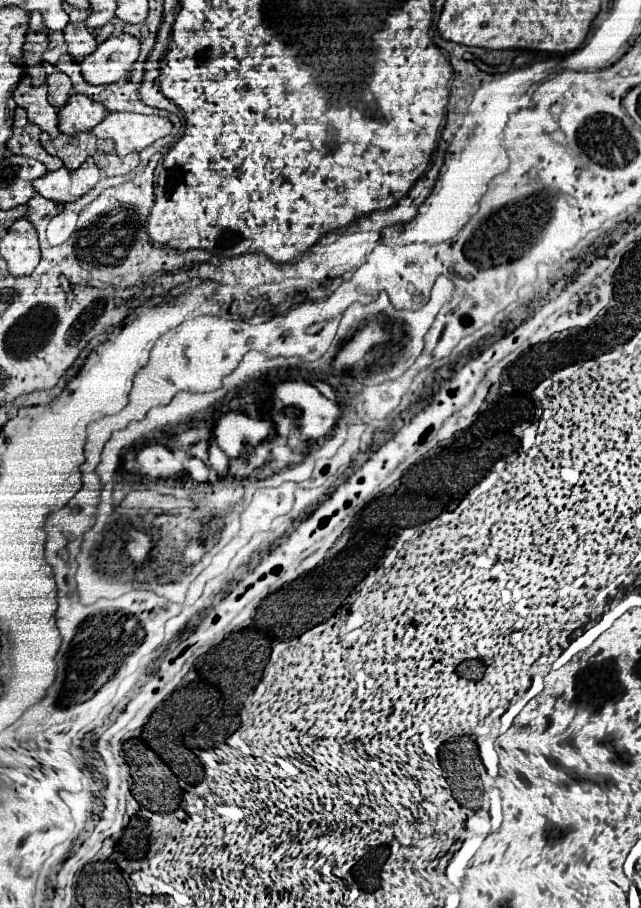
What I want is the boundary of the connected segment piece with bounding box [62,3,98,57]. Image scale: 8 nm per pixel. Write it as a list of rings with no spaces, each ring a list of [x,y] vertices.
[[[64,3],[64,11],[70,15],[70,21],[64,27],[64,31],[62,31],[64,39],[68,43],[68,53],[72,57],[86,57],[86,55],[90,55],[96,49],[96,45],[98,45],[94,35],[84,25],[84,17],[90,13],[90,9],[82,11],[82,9],[76,9],[76,7]]]

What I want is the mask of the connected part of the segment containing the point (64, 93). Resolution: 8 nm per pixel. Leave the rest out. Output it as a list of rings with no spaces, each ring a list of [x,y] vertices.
[[[46,71],[48,73],[48,101],[52,107],[62,107],[68,97],[70,97],[70,89],[72,89],[72,81],[60,73],[60,71]]]

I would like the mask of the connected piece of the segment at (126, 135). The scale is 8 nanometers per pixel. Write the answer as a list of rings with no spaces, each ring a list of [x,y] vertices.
[[[108,113],[92,133],[100,139],[112,139],[116,143],[116,155],[124,157],[132,151],[142,151],[156,139],[168,135],[172,123],[160,115],[138,115],[138,113]]]

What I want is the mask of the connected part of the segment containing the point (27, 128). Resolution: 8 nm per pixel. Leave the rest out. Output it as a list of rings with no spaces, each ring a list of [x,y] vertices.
[[[16,107],[12,137],[6,141],[6,151],[10,155],[24,155],[24,157],[38,159],[48,167],[48,171],[56,171],[62,167],[62,161],[44,151],[44,147],[40,145],[40,133],[42,131],[26,119],[26,111],[22,107]]]

